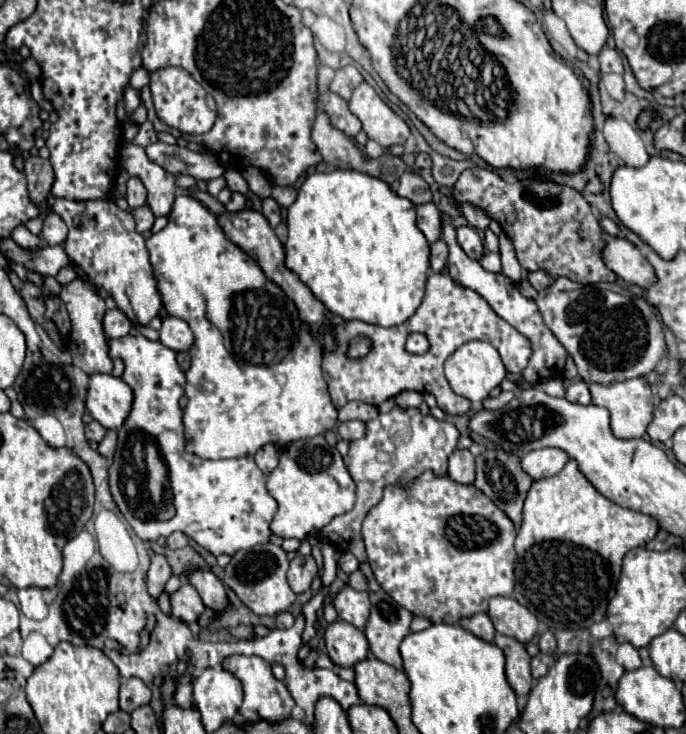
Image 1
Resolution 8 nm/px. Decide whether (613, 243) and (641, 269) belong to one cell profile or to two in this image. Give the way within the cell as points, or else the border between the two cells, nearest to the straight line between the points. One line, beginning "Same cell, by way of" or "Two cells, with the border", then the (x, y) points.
Same cell, by way of (630, 255)

